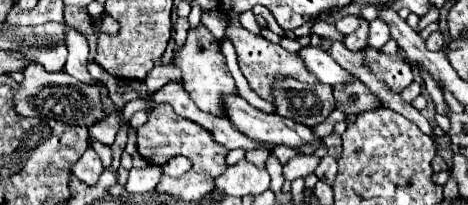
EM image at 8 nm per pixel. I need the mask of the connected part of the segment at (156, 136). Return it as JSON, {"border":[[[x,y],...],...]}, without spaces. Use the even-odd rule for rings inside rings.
{"border":[[[160,104],[150,112],[148,122],[138,128],[138,152],[148,164],[154,164],[154,166],[162,166],[174,156],[186,156],[192,162],[192,168],[196,172],[208,172],[212,176],[220,176],[226,170],[228,148],[216,144],[212,140],[212,134],[208,134],[202,126],[196,126],[194,122],[180,118],[172,110],[172,106]]]}

